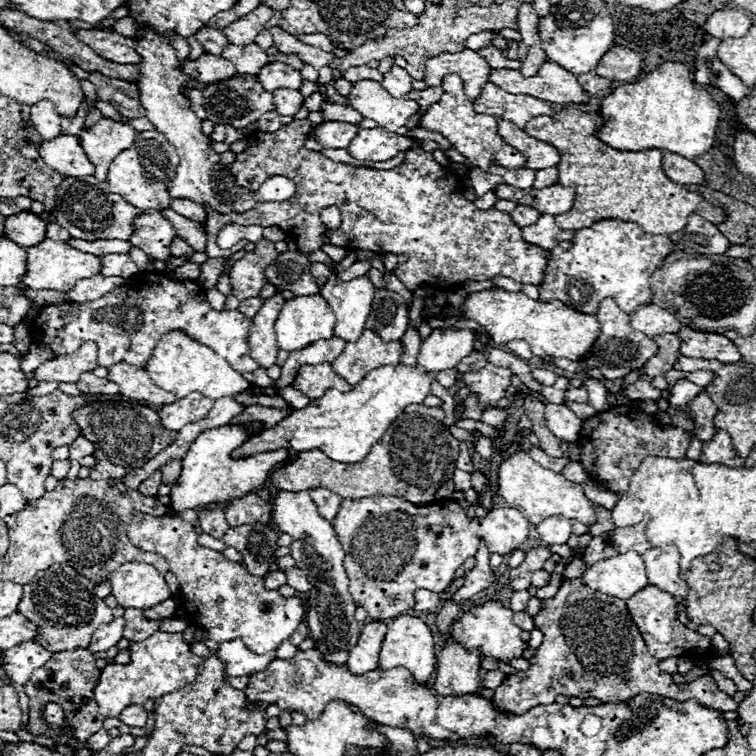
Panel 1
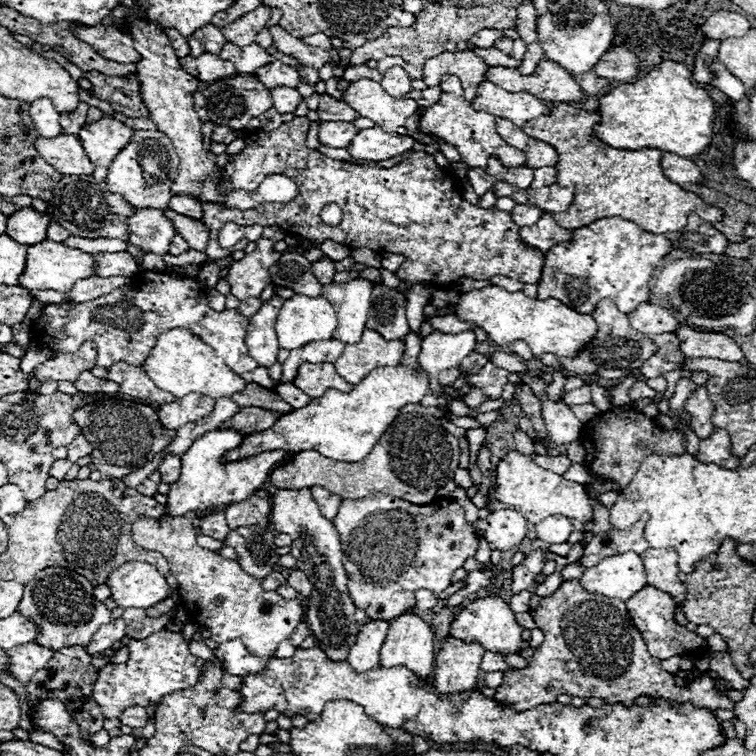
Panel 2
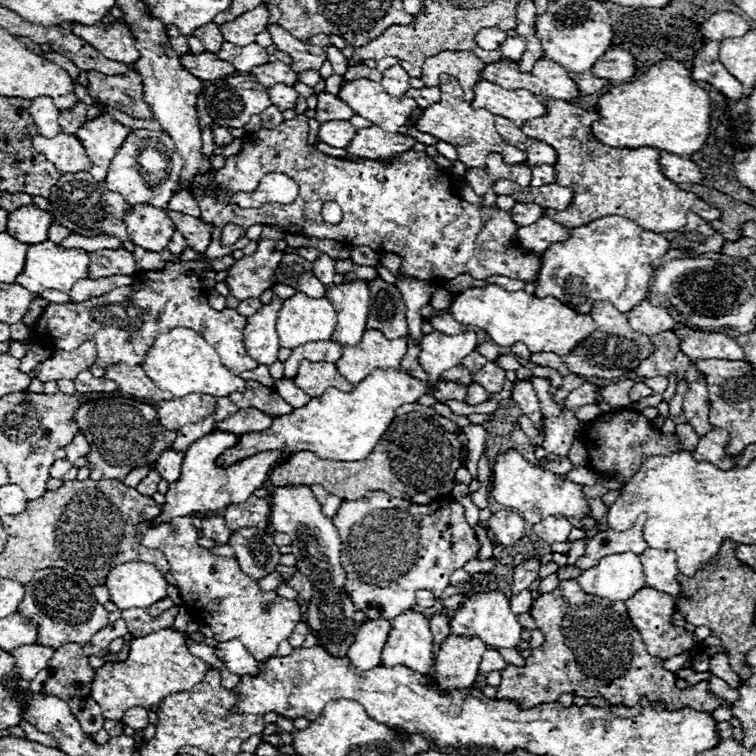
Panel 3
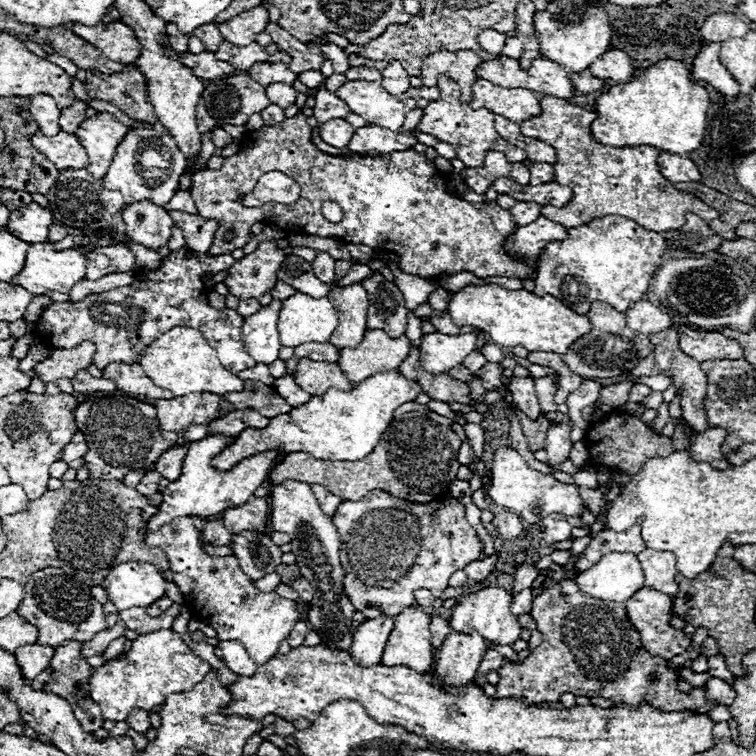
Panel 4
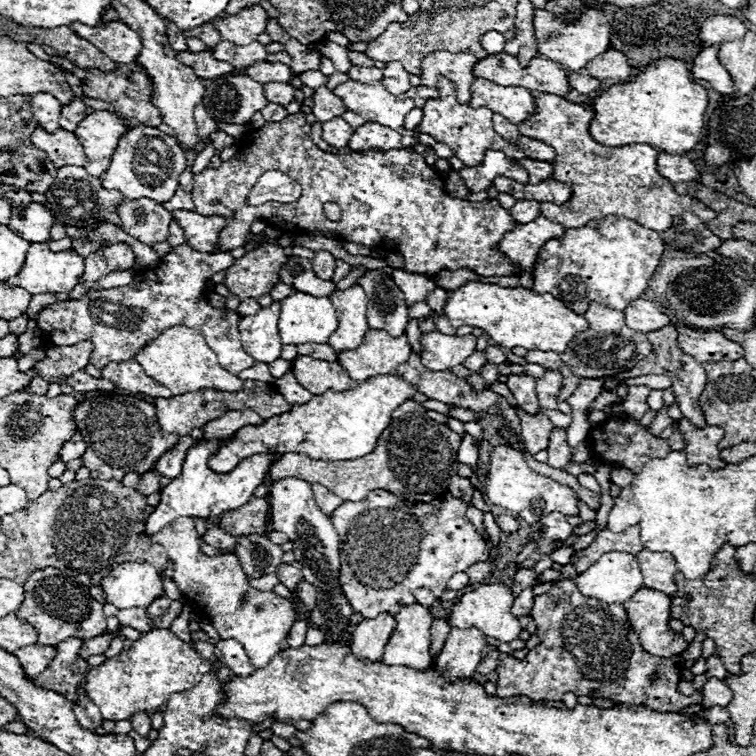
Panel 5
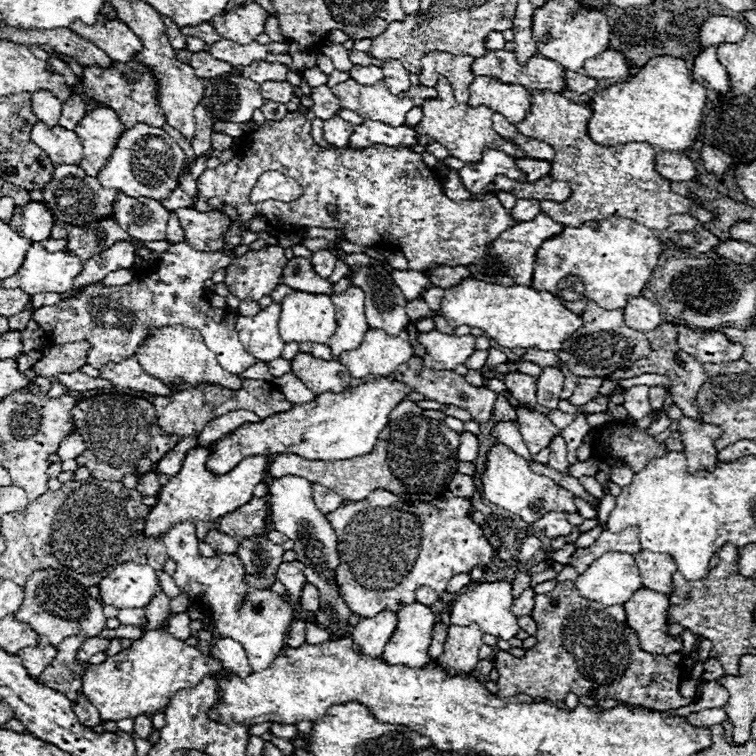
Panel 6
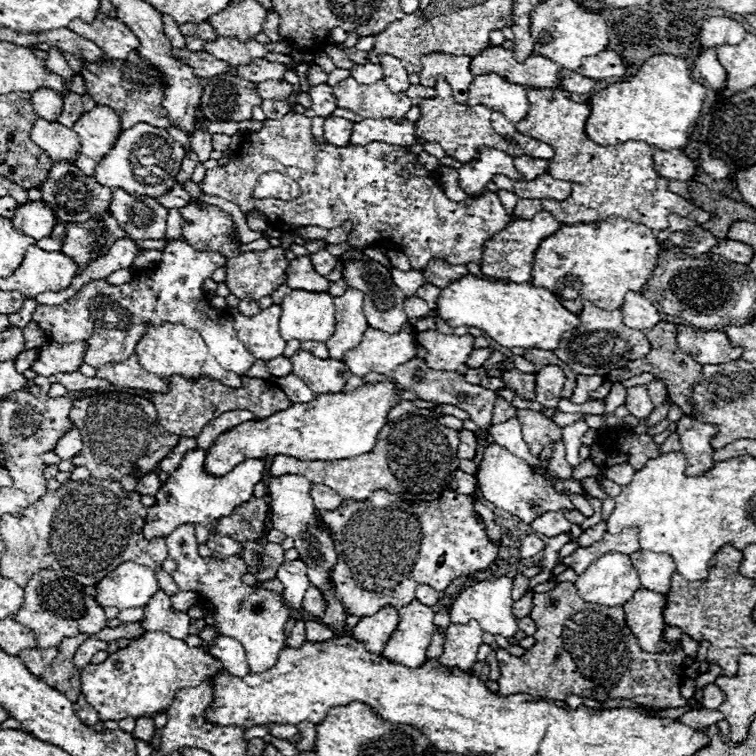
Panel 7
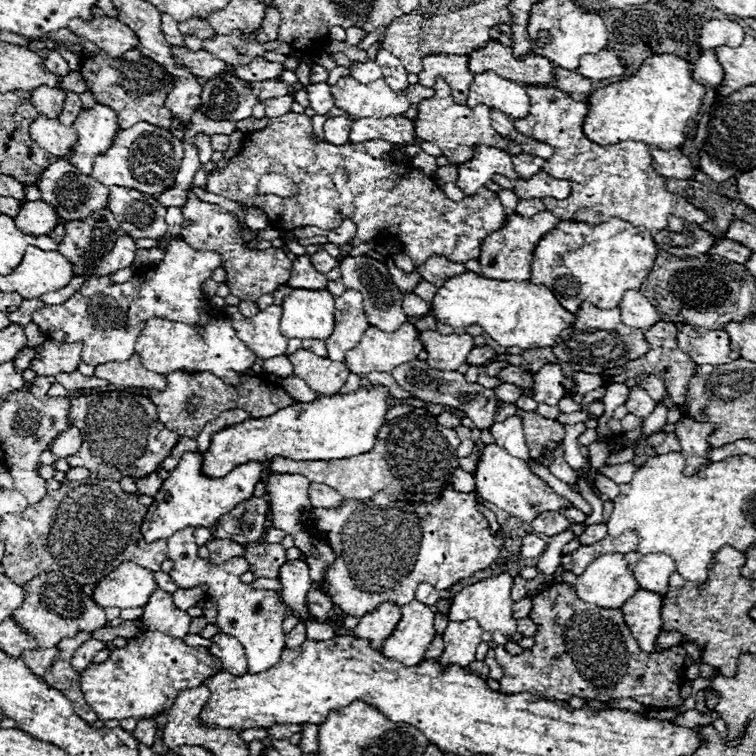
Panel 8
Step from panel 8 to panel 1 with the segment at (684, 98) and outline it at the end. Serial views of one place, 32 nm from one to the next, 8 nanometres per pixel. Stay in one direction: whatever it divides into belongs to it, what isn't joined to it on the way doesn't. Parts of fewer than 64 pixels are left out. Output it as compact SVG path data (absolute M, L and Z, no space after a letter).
M666 62L646 78L616 88L602 100L600 114L604 126L598 130L598 138L604 144L626 152L658 148L690 160L706 154L714 146L720 120L718 102L708 92L698 90L694 86L694 74L676 62Z

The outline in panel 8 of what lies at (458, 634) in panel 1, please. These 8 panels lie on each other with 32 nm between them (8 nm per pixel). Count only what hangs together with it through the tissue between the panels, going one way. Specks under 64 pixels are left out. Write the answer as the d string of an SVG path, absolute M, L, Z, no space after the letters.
M500 574L500 576L480 580L472 586L466 586L464 590L460 590L454 596L454 600L450 604L450 620L464 622L464 620L476 618L484 632L502 632L504 636L512 636L518 630L516 620L512 618L512 604L514 604L510 598L512 580L514 578L510 578L508 574Z

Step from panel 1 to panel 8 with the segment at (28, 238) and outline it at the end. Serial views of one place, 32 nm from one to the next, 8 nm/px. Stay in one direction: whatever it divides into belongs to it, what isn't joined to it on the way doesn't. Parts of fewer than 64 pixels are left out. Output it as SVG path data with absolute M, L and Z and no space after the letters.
M26 202L20 206L18 214L14 216L16 226L30 236L48 236L54 226L58 224L58 216L54 216L54 208L46 202Z

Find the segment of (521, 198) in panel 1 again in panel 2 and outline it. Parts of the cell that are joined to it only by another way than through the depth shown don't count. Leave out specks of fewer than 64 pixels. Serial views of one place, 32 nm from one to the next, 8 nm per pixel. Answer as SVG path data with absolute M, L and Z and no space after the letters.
M498 184L494 188L494 194L498 198L508 196L516 204L526 204L526 206L538 206L542 212L556 214L556 212L566 212L574 200L574 188L564 188L564 186L546 186L546 188L528 188L522 192L520 188L514 188L514 184Z

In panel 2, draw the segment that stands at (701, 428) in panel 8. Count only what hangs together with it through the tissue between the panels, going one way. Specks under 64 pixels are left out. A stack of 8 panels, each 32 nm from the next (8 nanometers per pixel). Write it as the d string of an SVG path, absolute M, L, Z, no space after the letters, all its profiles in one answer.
M716 430L710 440L700 442L700 452L696 456L700 462L720 464L722 468L738 468L740 458L730 452L730 434L726 430Z

